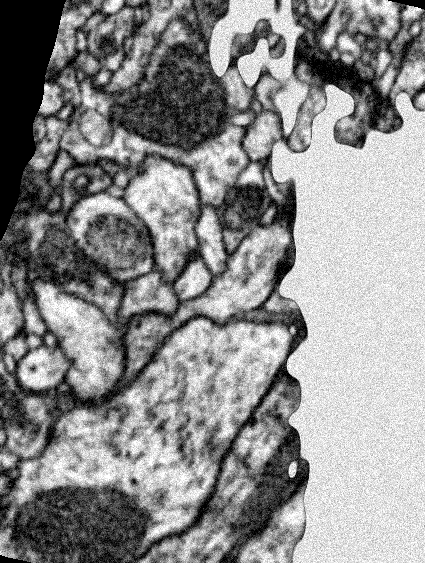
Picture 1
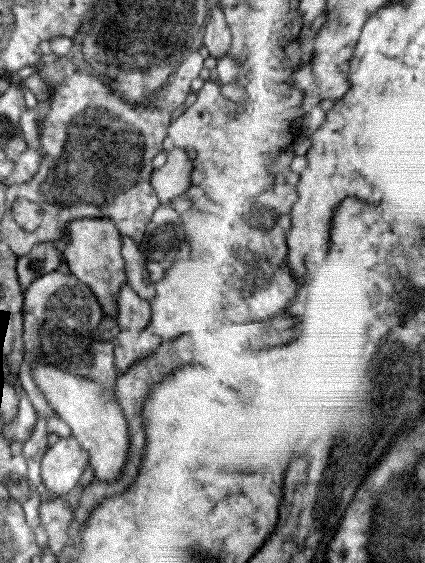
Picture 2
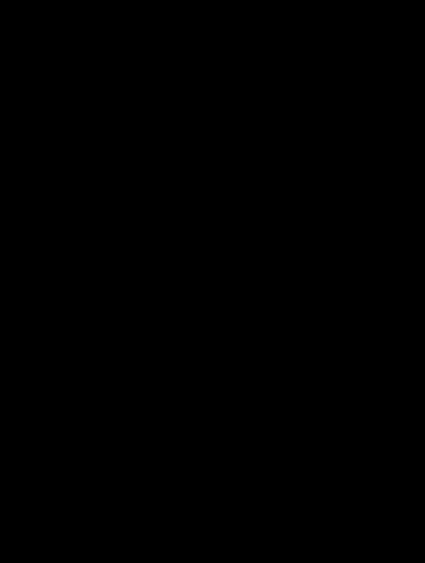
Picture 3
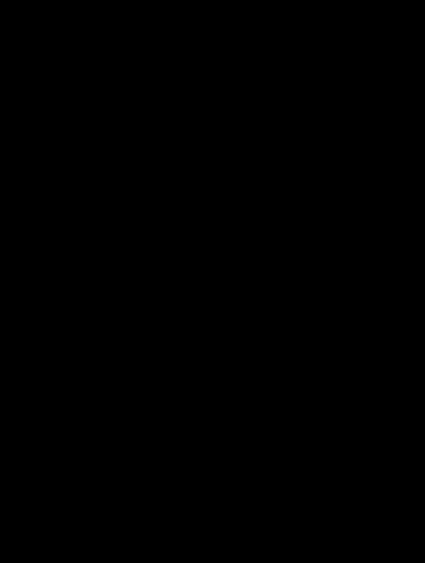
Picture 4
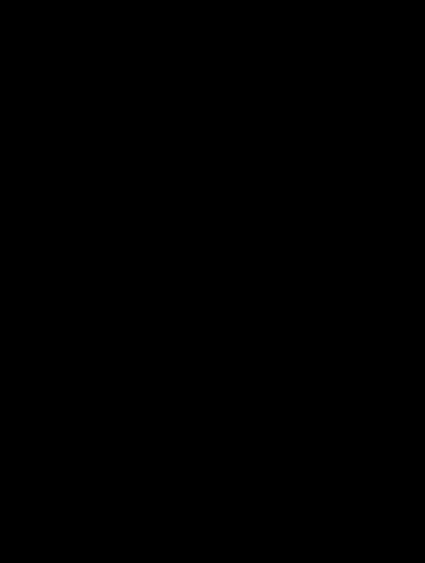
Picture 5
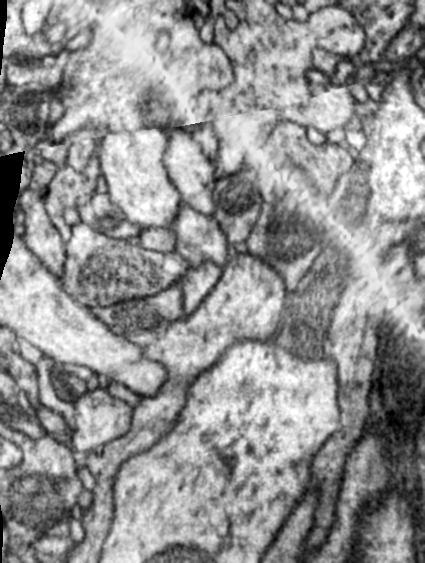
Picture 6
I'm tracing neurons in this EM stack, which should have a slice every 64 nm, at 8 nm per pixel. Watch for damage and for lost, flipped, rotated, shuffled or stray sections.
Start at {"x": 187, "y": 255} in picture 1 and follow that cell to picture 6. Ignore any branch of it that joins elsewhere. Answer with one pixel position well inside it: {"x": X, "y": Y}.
{"x": 133, "y": 156}

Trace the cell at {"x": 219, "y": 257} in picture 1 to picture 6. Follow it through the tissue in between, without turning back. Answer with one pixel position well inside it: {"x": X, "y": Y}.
{"x": 195, "y": 177}

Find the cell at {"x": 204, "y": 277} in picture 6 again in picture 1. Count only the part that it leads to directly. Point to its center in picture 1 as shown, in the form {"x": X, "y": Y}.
{"x": 150, "y": 295}

